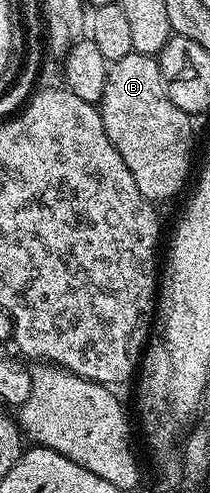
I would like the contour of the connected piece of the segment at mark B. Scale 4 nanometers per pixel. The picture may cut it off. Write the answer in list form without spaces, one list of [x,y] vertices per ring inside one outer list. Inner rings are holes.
[[[136,52],[123,56],[123,60],[109,63],[107,84],[99,103],[103,128],[115,144],[119,156],[123,156],[123,164],[131,168],[131,176],[135,176],[135,185],[139,192],[154,204],[160,204],[164,198],[173,198],[185,186],[185,177],[189,174],[189,161],[193,158],[193,122],[194,119],[183,108],[175,108],[171,104],[171,96],[167,96],[167,84],[163,80],[160,61],[151,54]]]

